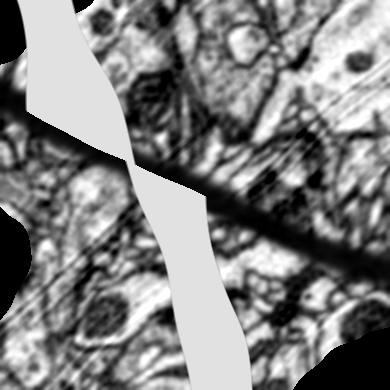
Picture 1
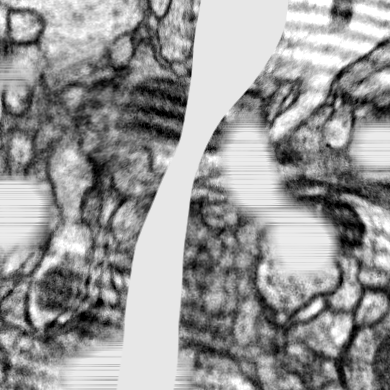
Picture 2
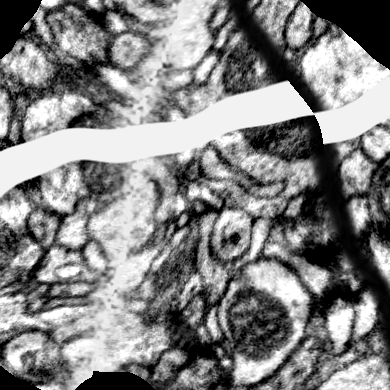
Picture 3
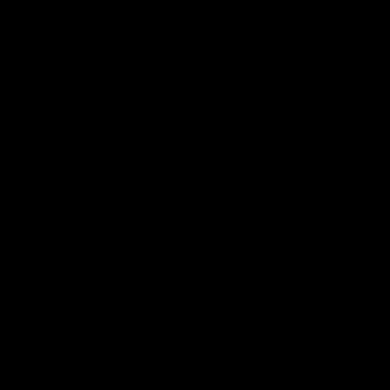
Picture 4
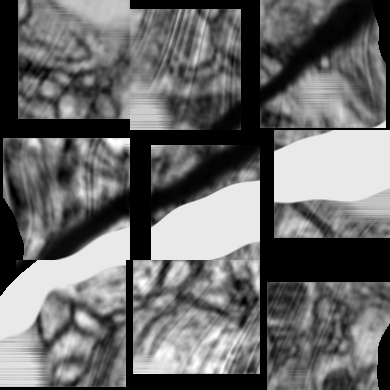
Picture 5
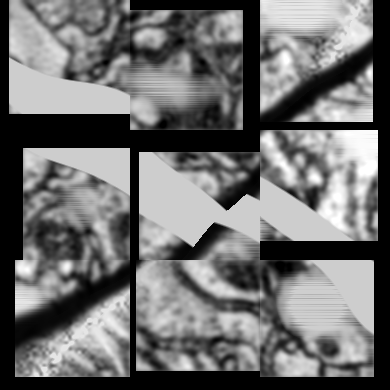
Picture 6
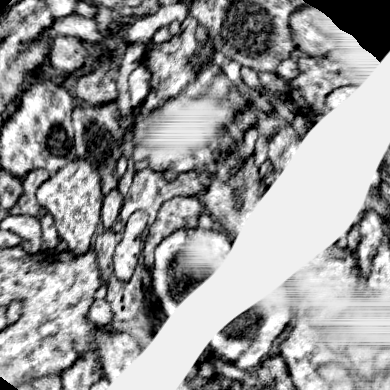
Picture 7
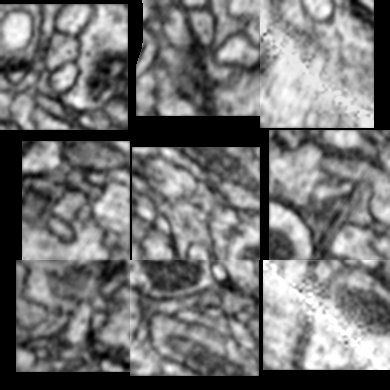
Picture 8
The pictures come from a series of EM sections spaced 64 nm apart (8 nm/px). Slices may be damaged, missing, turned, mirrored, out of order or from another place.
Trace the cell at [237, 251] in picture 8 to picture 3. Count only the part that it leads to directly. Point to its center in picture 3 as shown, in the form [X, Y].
[261, 312]

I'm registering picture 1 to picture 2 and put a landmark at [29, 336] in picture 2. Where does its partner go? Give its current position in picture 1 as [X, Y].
[67, 352]

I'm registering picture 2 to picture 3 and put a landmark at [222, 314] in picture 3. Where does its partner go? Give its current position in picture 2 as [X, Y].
[89, 288]

